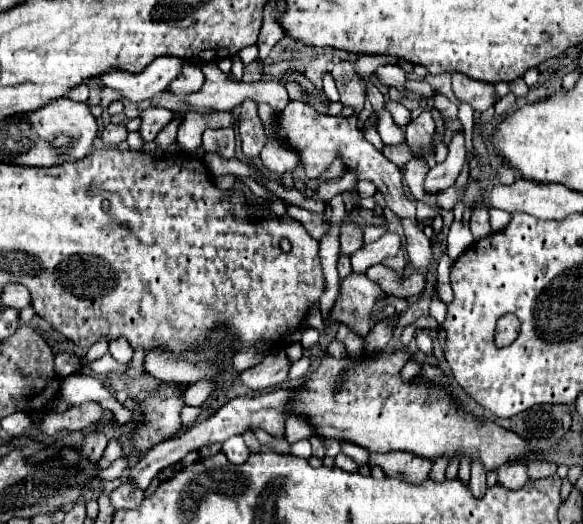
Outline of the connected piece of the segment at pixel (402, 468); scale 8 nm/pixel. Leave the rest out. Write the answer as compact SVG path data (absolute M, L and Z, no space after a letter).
M408 451L390 453L370 453L368 465L378 465L390 477L398 477L406 483L422 483L428 479L434 459L426 459Z

